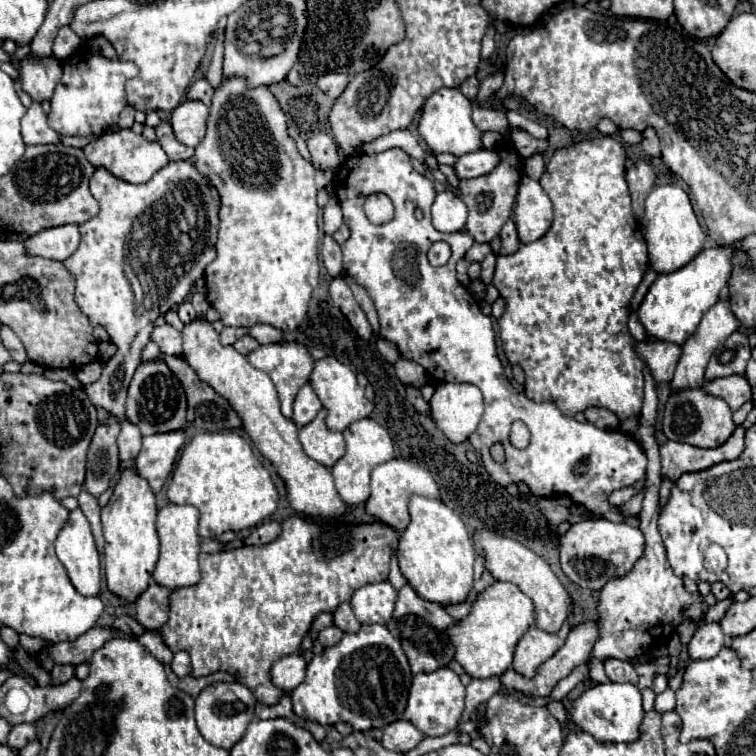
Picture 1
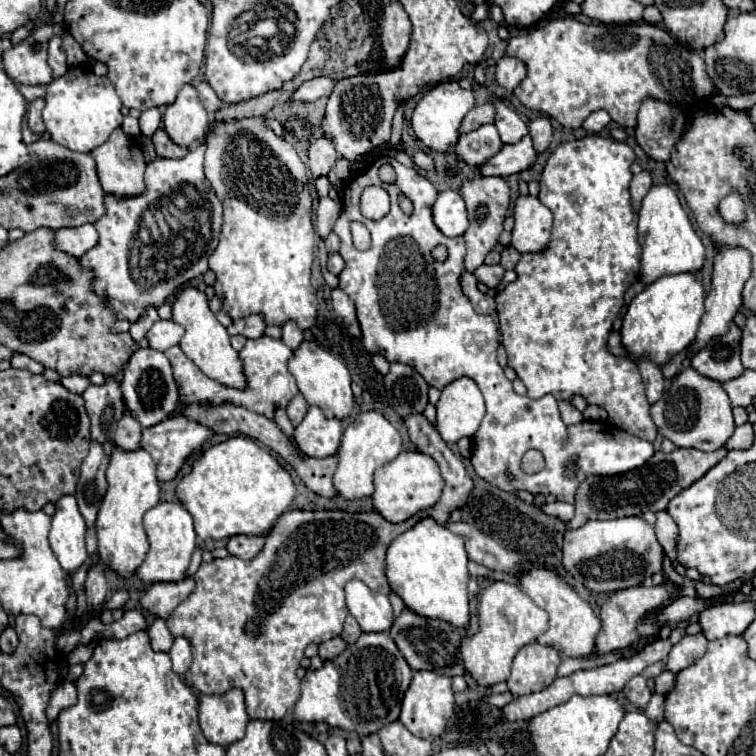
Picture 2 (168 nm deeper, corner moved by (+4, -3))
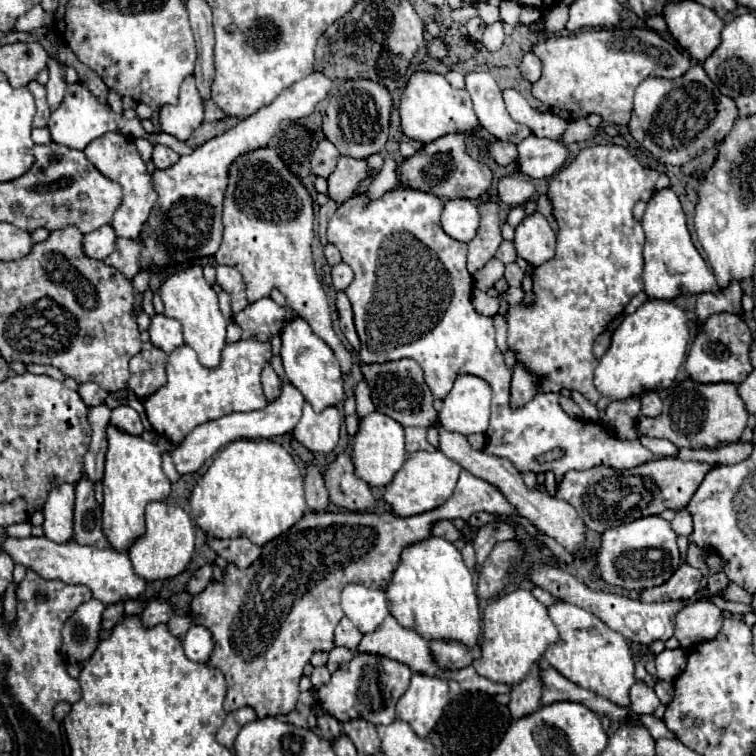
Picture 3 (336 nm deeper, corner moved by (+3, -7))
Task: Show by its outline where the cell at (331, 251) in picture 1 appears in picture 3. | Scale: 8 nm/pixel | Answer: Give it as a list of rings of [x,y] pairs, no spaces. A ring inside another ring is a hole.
[[[340,262],[338,266],[332,268],[332,282],[334,282],[336,290],[346,290],[352,280],[354,280],[354,272],[352,272],[352,268],[348,264]]]

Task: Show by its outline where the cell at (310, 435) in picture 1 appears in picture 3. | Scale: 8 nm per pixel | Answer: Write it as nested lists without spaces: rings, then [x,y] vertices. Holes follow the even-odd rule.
[[[310,402],[304,404],[304,412],[300,422],[294,428],[294,438],[312,452],[332,452],[338,444],[342,418],[336,406],[328,406],[328,410],[314,412]]]

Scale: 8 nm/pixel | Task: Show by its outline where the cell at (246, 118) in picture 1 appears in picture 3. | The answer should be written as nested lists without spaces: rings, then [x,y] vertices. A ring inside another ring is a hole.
[[[270,148],[254,150],[250,154],[240,156],[230,166],[230,184],[226,190],[222,222],[224,222],[224,240],[214,258],[218,264],[228,264],[228,266],[234,266],[240,270],[240,274],[246,282],[248,302],[252,304],[264,296],[270,296],[270,290],[278,288],[286,296],[286,304],[300,318],[304,318],[310,324],[310,328],[314,330],[314,334],[318,338],[322,338],[334,350],[334,356],[342,368],[342,374],[350,374],[354,358],[346,350],[346,346],[340,342],[340,338],[336,336],[336,332],[332,328],[332,310],[330,310],[328,298],[324,294],[324,288],[314,272],[314,260],[312,260],[312,250],[310,250],[310,244],[314,238],[312,198],[310,198],[308,190],[302,186],[302,182],[286,170],[284,162],[278,158],[278,154],[274,150],[270,150]]]

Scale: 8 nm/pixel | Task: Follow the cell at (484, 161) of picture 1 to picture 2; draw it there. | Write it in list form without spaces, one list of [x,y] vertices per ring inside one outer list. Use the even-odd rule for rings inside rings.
[[[525,136],[517,144],[503,146],[499,154],[479,164],[477,170],[481,176],[511,176],[531,168],[535,162],[537,162],[537,152],[533,150],[531,136]]]

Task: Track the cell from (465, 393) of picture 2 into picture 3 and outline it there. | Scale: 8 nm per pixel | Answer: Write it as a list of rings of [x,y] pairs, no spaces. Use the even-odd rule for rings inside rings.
[[[460,374],[456,378],[450,394],[444,398],[440,410],[440,422],[450,432],[460,432],[464,436],[486,432],[490,418],[492,388],[478,376]]]

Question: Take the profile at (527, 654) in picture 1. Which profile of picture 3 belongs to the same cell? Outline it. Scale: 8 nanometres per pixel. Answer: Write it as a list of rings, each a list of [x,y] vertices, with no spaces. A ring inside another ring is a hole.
[[[534,666],[532,672],[516,686],[512,686],[510,694],[510,714],[512,718],[522,718],[540,708],[540,694],[542,694],[542,682],[540,682],[540,666]]]

